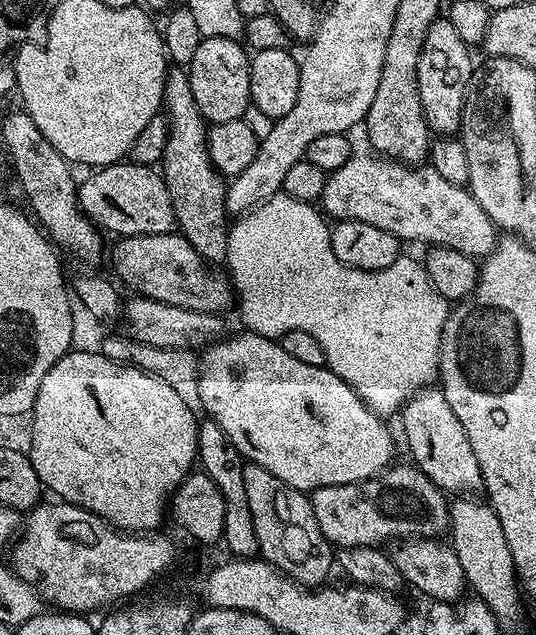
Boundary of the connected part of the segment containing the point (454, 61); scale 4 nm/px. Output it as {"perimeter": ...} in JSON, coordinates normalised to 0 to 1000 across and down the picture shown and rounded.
{"perimeter":[[[817,27],[797,46],[782,90],[782,159],[793,173],[793,189],[810,214],[851,214],[860,205],[860,176],[871,161],[871,139],[884,123],[879,76],[856,65],[856,52],[841,41],[836,27]]]}

